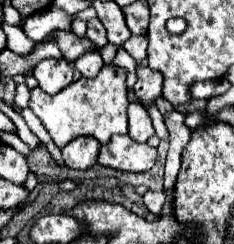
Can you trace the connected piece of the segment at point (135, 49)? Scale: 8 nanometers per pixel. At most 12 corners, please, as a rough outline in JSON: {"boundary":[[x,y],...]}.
{"boundary":[[131,36],[123,48],[141,62],[147,56],[147,36]]}

